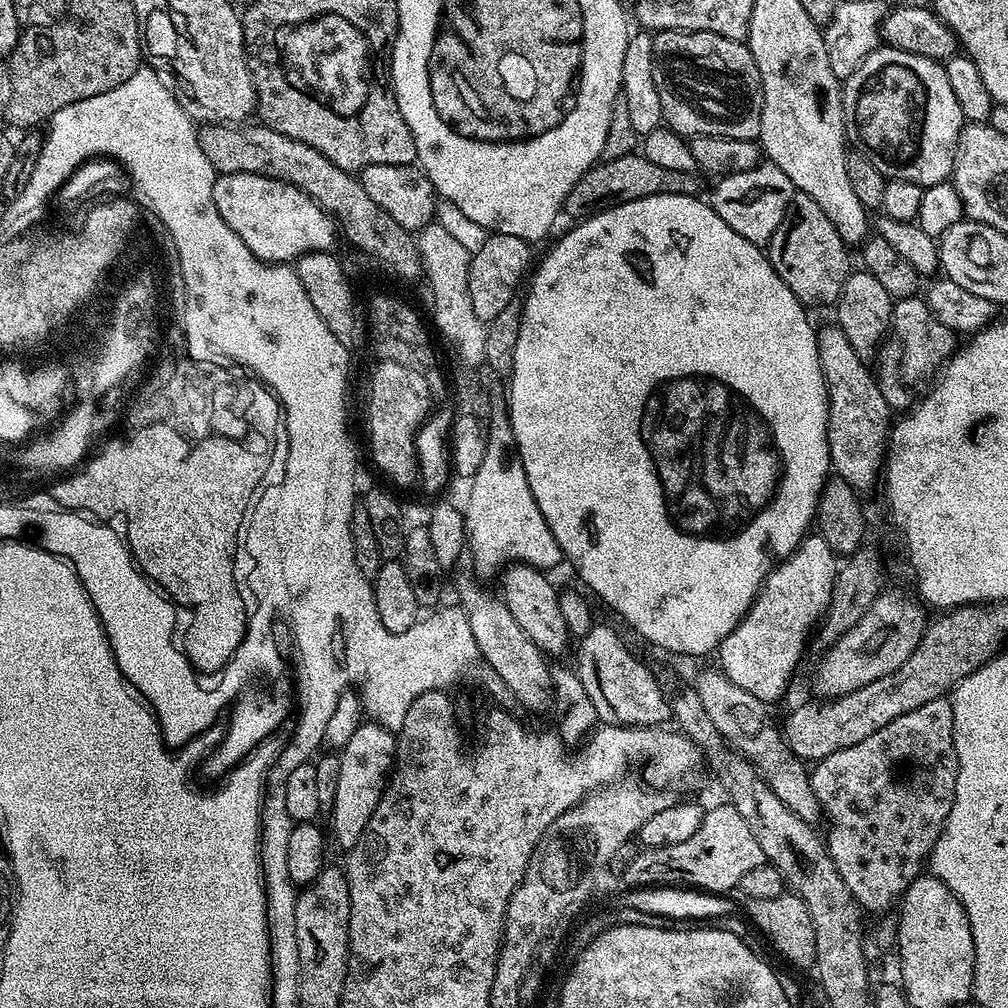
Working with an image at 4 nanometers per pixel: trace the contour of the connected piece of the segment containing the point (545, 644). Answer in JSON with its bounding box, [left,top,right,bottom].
[504,562,570,658]

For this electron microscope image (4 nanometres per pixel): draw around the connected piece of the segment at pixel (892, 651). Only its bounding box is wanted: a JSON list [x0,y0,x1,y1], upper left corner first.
[814,591,925,699]

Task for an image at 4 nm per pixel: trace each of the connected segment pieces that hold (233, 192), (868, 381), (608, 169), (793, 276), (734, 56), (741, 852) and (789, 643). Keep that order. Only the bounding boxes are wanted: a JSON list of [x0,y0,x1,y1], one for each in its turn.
[[214,173,338,264],[816,322,890,493],[563,154,700,222],[766,192,849,305],[653,32,764,141],[670,802,765,894],[718,534,837,702]]

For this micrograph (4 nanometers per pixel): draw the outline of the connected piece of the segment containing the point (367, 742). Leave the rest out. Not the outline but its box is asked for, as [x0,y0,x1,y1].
[330,722,396,850]

